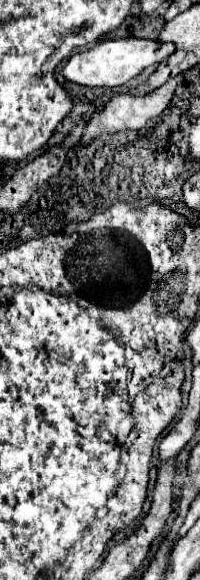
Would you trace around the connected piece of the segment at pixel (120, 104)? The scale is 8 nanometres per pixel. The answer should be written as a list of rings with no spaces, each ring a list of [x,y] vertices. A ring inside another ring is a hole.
[[[181,75],[167,81],[165,85],[161,85],[159,89],[155,89],[147,95],[117,95],[117,97],[113,97],[105,105],[105,109],[101,113],[95,113],[91,117],[91,121],[87,123],[85,133],[81,137],[83,143],[101,137],[103,127],[115,127],[115,133],[125,131],[125,129],[139,131],[141,127],[145,127],[145,123],[149,119],[153,119],[165,111],[179,81],[181,81]]]

